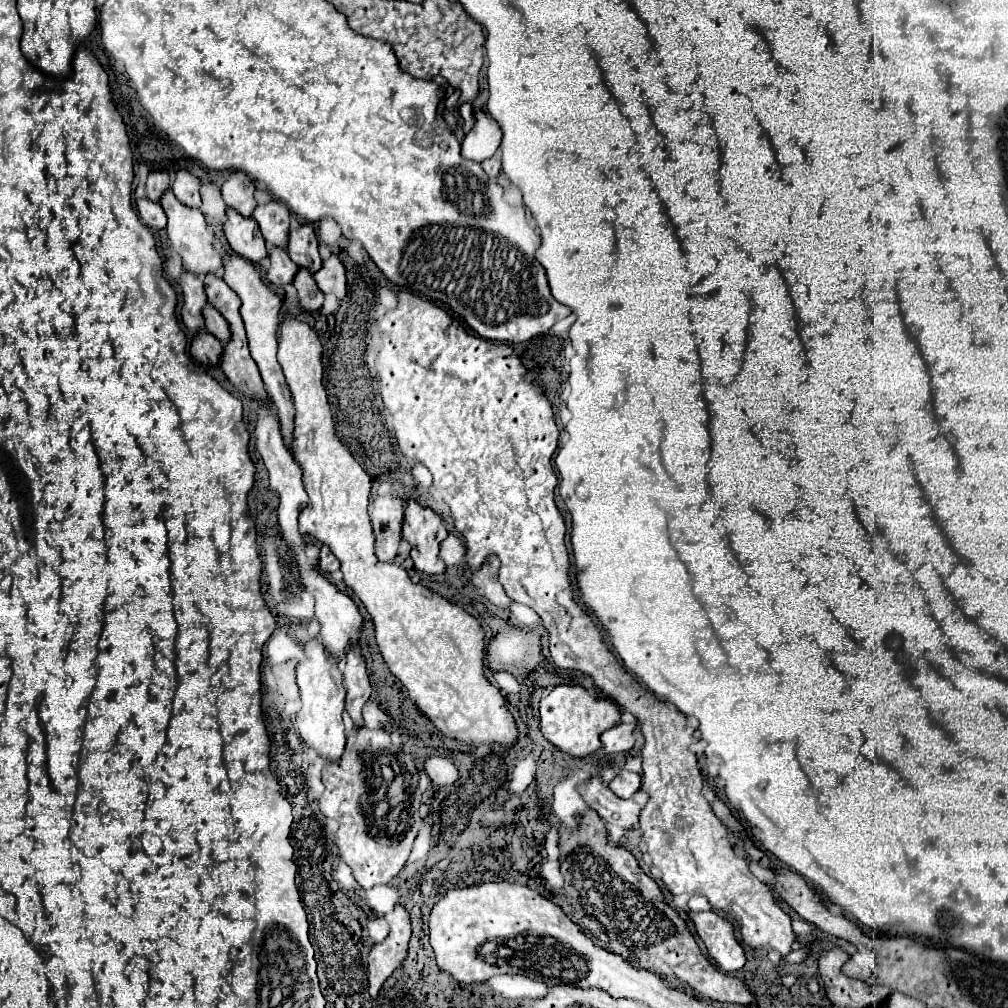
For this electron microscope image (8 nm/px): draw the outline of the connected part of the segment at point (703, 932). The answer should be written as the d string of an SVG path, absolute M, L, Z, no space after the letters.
M686 911L694 923L698 937L704 941L708 955L720 965L722 971L732 973L744 967L746 957L740 941L734 935L734 923L722 919L714 911L692 913Z

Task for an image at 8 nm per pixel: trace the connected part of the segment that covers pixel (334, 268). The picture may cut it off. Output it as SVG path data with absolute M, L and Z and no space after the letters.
M336 255L322 261L320 271L316 271L312 277L322 293L334 293L338 299L344 299L344 295L346 295L344 265Z

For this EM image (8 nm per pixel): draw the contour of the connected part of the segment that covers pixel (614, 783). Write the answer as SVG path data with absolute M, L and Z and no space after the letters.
M622 769L622 771L608 783L608 787L610 787L618 797L628 799L628 797L632 797L632 795L640 789L640 775Z

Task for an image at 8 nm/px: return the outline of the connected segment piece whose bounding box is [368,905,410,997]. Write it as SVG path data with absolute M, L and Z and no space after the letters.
M396 905L394 911L384 915L390 925L390 935L374 945L368 955L368 985L370 995L376 997L382 983L402 967L402 961L408 955L408 941L410 941L410 915L402 905Z

